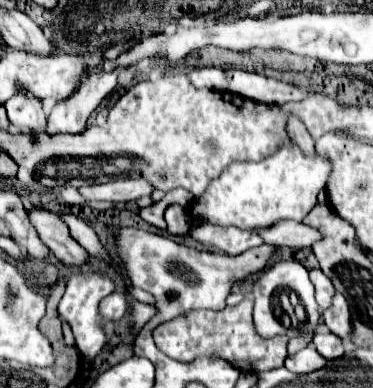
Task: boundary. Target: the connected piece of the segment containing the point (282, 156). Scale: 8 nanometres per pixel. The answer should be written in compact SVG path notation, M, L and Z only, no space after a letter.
M292 140L280 142L280 148L260 162L234 162L220 178L212 180L208 192L190 204L194 220L220 226L238 226L258 230L272 226L276 220L302 220L316 204L318 192L326 186L332 162L320 154L304 154Z

